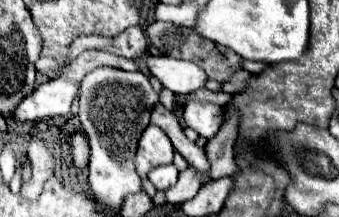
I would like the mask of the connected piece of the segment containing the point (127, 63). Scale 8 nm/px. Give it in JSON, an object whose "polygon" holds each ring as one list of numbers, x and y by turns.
{"polygon":[[86,50,82,52,72,64,68,64,60,76,68,76,72,80,82,80,88,72,92,72,94,68,98,66,112,66,112,68,120,68,125,71,139,71,138,66,134,64,134,60,128,60,128,58,120,58,120,56,114,56,110,52,100,52,100,50]]}

